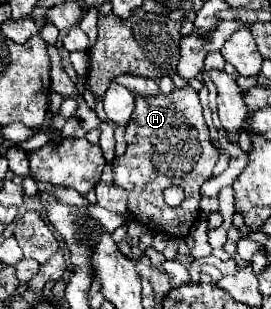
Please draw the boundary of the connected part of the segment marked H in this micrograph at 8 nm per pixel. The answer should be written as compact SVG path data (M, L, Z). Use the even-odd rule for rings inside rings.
M187 84L185 88L173 90L169 96L137 96L135 110L125 128L125 142L127 152L113 160L113 184L127 190L131 216L149 230L173 238L185 238L199 218L201 182L211 178L219 160L217 148L209 138L199 94ZM173 184L183 188L187 194L183 204L177 208L163 202L163 190Z

